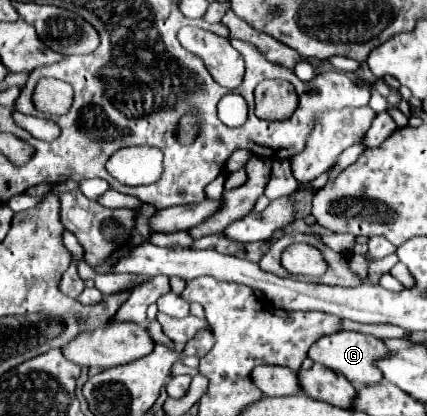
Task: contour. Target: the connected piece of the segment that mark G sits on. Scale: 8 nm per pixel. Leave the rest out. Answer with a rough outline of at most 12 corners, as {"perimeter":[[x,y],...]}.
{"perimeter":[[354,330],[326,334],[308,358],[354,386],[382,380],[382,340]]}

